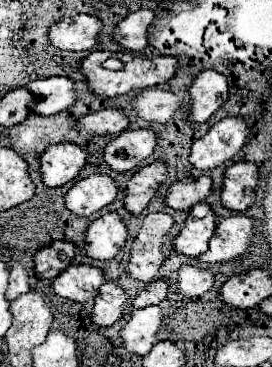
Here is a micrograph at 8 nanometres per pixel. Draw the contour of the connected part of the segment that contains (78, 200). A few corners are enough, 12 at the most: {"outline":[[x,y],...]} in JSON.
{"outline":[[106,174],[78,180],[66,208],[90,216],[116,198]]}

